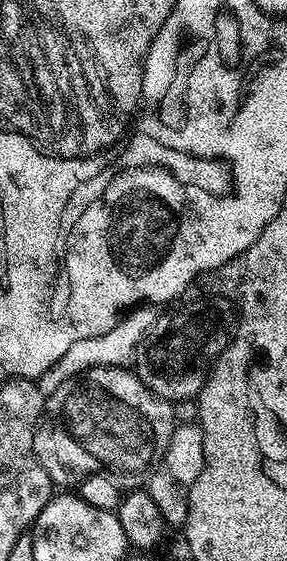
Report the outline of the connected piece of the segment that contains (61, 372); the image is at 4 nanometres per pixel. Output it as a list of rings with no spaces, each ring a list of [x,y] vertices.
[[[142,305],[127,312],[108,333],[101,334],[100,337],[90,337],[87,340],[76,341],[60,357],[60,361],[46,370],[36,381],[44,397],[49,397],[64,383],[70,379],[78,378],[85,371],[90,371],[96,367],[125,367],[129,368],[137,360],[137,350],[144,337],[150,331],[152,325],[156,323],[159,316],[155,308],[150,305]]]

